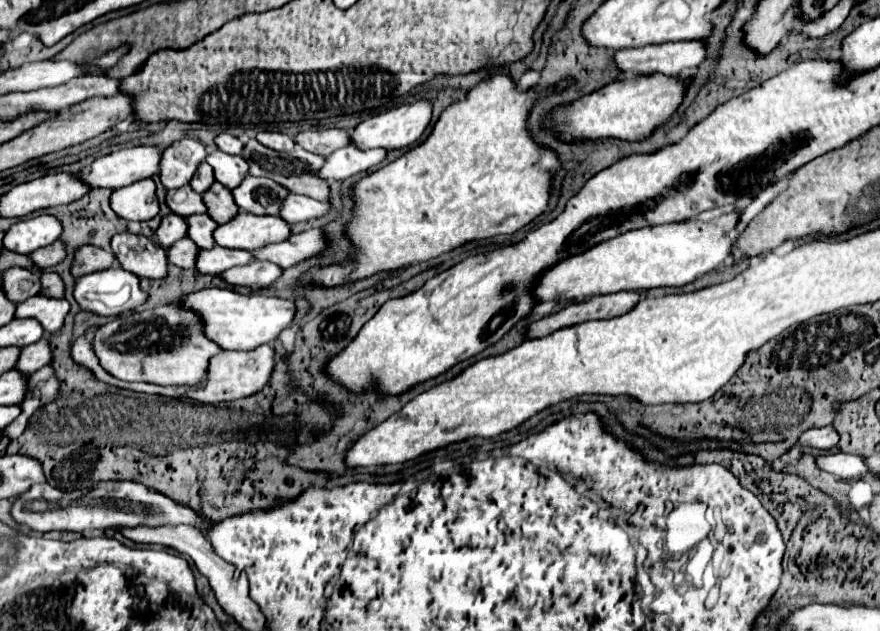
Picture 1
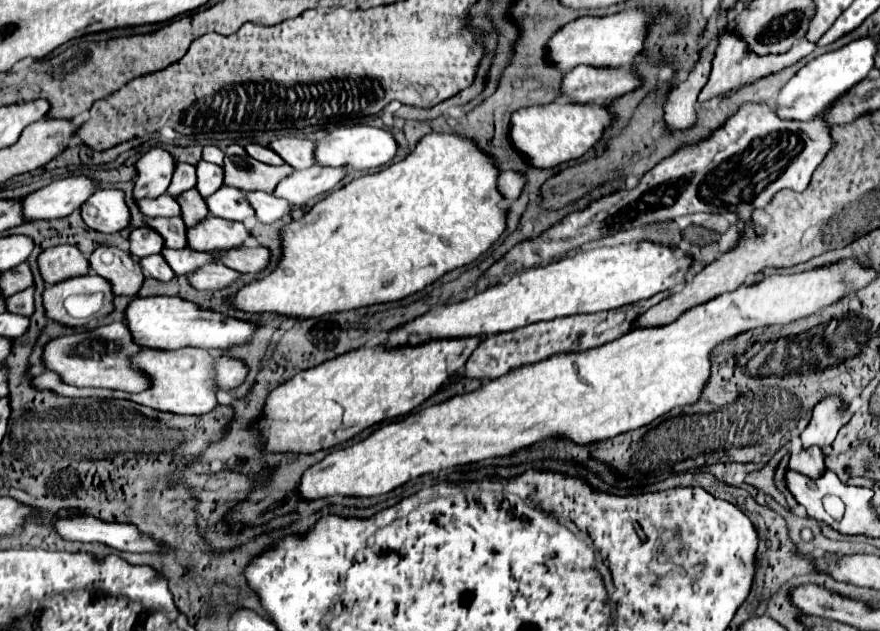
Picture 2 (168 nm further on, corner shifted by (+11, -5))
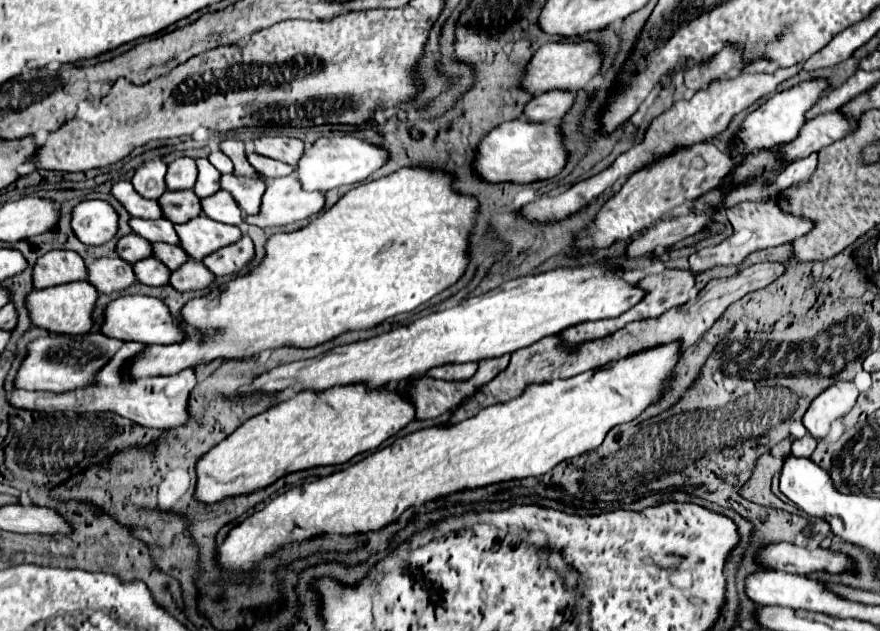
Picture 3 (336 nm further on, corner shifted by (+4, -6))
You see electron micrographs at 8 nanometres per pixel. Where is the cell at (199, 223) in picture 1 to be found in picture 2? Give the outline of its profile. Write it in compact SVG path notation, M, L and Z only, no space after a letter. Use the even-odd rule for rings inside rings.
M157 217L157 219L145 219L149 227L161 233L165 239L165 245L169 249L185 249L187 247L187 225L181 217Z

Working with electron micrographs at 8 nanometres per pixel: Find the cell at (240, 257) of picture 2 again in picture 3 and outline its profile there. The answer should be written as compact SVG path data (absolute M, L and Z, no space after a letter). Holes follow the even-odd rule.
M242 236L238 242L228 244L216 252L212 252L210 256L206 256L202 262L204 266L216 274L216 276L228 276L238 272L240 268L244 268L254 256L254 246L250 236Z

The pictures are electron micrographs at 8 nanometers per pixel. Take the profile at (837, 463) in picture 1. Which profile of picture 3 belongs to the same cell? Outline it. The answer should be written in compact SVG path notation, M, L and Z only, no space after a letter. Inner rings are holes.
M804 436L800 440L794 440L792 442L792 454L794 456L804 456L804 458L810 458L810 454L816 450L816 440L812 436Z

